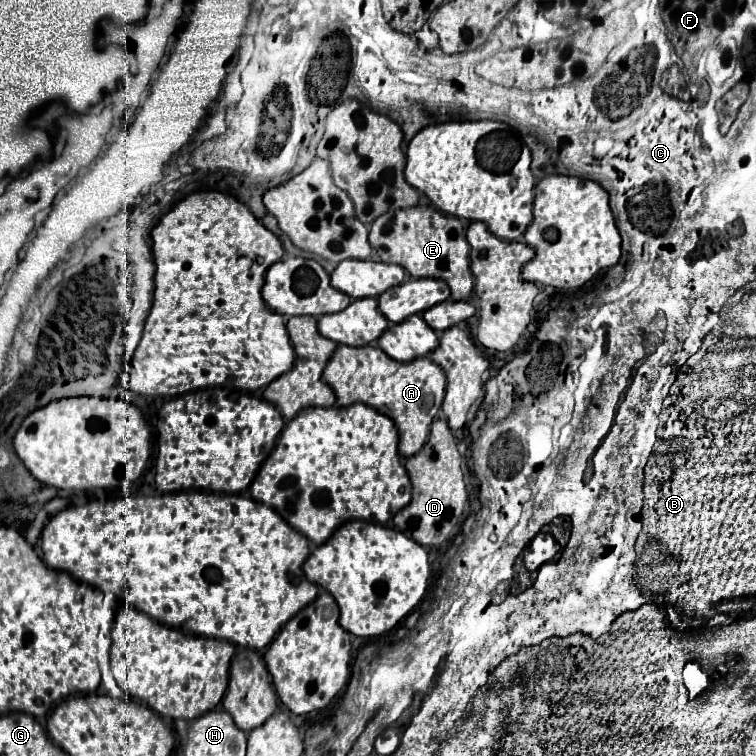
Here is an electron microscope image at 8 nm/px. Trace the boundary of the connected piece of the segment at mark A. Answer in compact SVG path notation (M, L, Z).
M340 345L324 369L324 381L334 389L340 407L364 403L364 405L378 409L380 413L386 413L398 425L398 433L400 433L398 451L402 457L410 457L410 455L418 453L422 449L422 445L426 443L426 439L430 435L430 425L432 425L434 417L438 415L438 409L444 399L444 389L446 389L446 375L442 371L442 367L436 365L432 359L418 357L418 361L410 361L410 363L402 365L402 363L386 357L386 353L382 353L380 347L372 347L372 345L366 345L366 347L346 347L346 345L342 347Z

